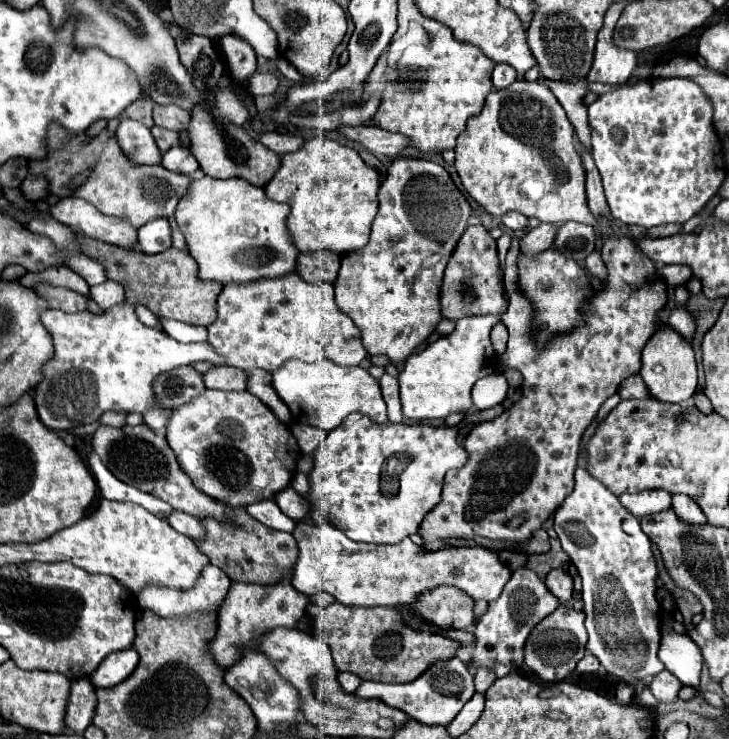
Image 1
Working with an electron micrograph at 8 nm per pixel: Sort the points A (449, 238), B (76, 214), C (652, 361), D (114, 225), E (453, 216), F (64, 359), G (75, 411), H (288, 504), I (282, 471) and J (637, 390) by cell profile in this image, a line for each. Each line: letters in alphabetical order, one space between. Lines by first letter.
A E
B D
C
F G
H
I
J

